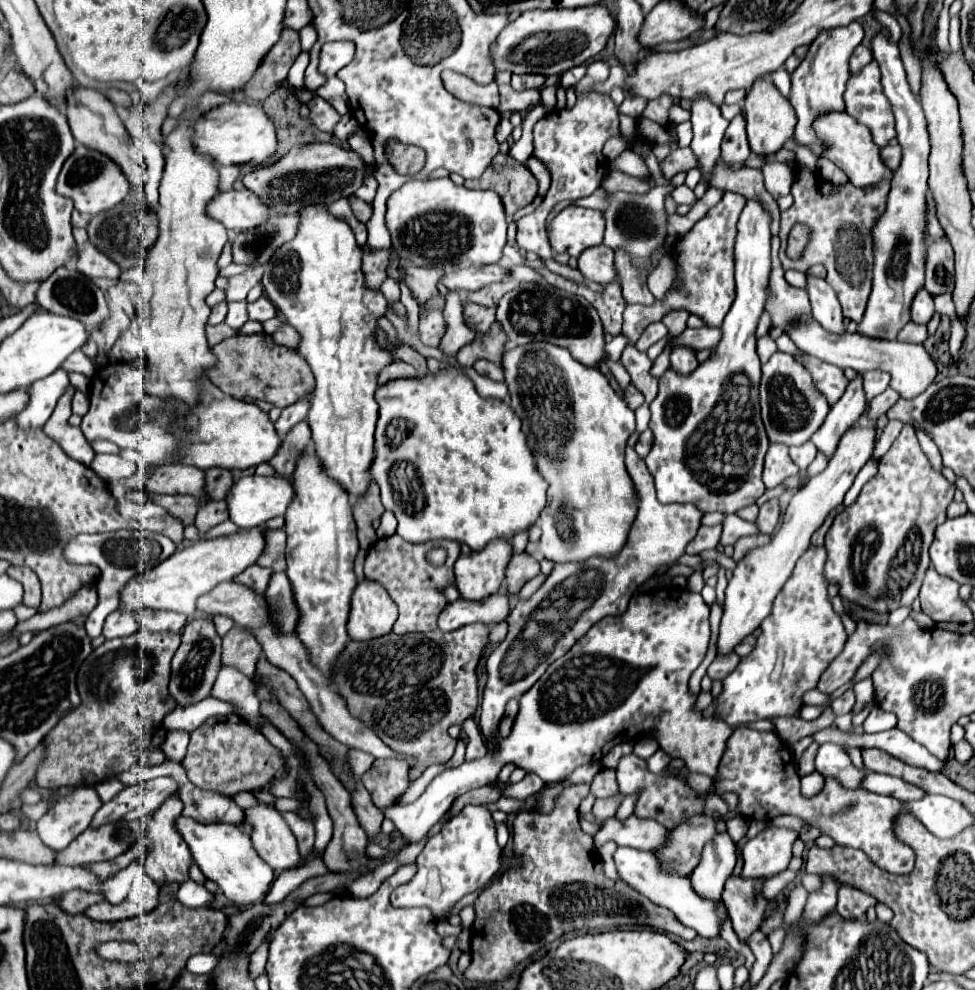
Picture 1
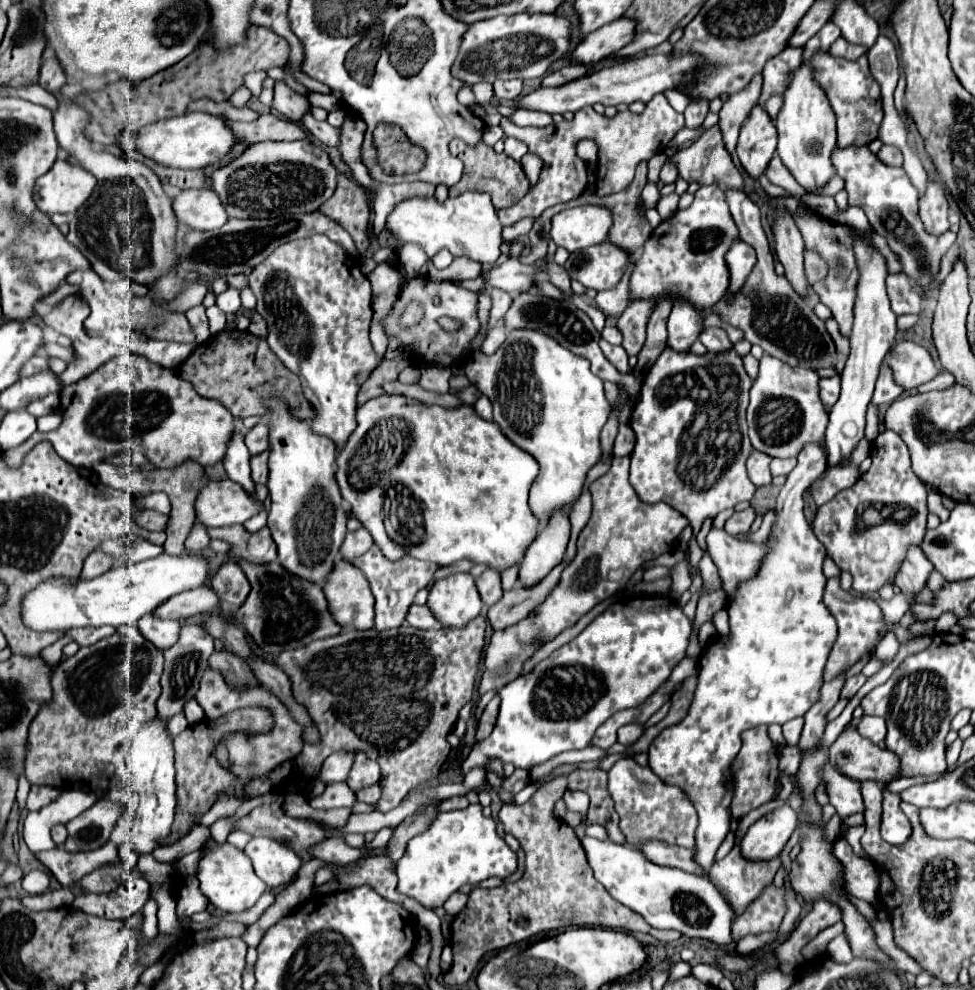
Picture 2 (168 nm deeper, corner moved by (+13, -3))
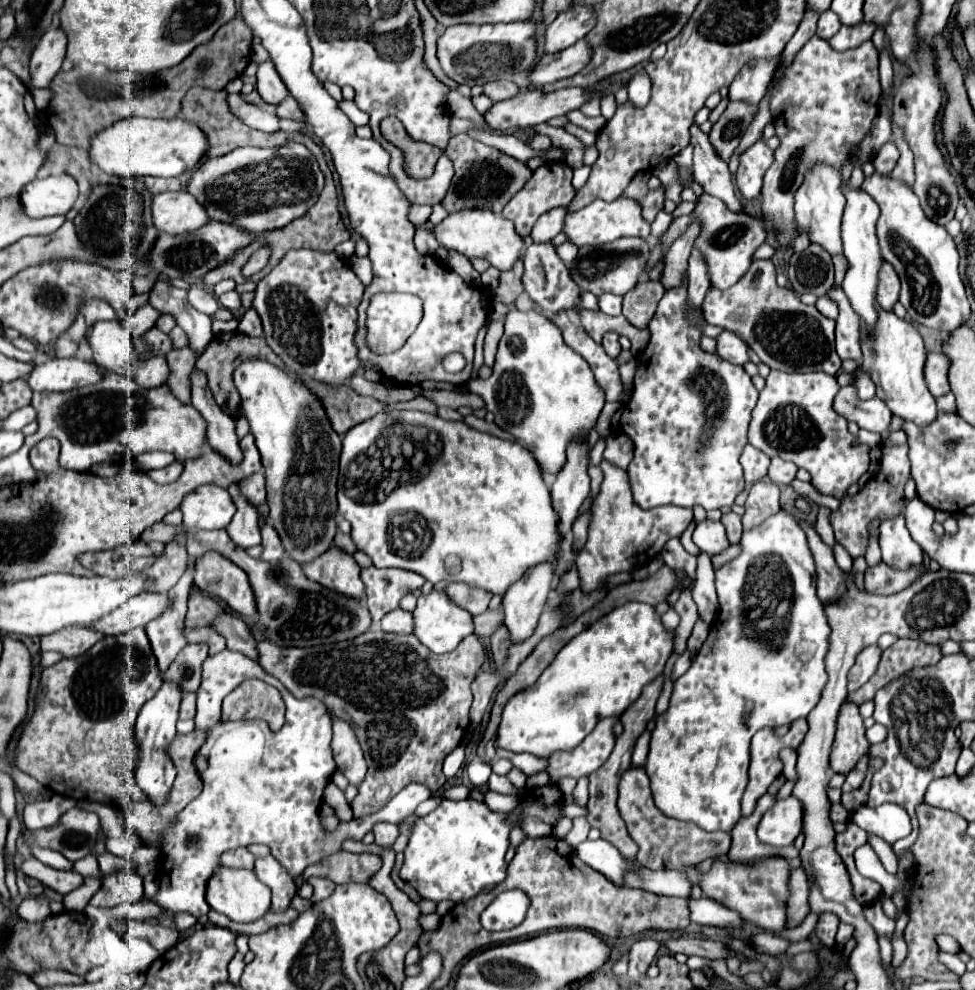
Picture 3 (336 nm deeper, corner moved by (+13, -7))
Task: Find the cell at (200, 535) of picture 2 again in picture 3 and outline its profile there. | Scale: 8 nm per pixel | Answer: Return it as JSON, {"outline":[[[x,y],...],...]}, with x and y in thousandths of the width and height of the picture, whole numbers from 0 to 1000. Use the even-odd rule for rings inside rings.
{"outline":[[[194,567],[190,581],[184,585],[184,589],[173,597],[173,603],[177,603],[177,615],[169,615],[171,619],[165,619],[165,623],[153,627],[149,631],[151,643],[157,654],[157,662],[161,666],[163,680],[167,682],[169,676],[177,670],[186,654],[192,652],[188,643],[188,625],[192,617],[192,603],[198,593],[198,571]]]}

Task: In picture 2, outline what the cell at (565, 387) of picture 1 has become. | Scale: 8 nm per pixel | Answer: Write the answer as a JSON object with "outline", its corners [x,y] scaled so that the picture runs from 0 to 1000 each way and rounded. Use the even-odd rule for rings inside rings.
{"outline":[[[543,332],[524,334],[518,346],[502,361],[497,357],[485,357],[479,365],[477,379],[502,401],[506,409],[506,425],[514,431],[518,441],[551,464],[553,480],[543,496],[543,512],[549,522],[561,530],[569,518],[586,514],[586,510],[596,502],[604,474],[618,462],[614,437],[627,417],[627,407],[621,403],[616,383],[606,377],[604,365],[588,359],[569,342]]]}

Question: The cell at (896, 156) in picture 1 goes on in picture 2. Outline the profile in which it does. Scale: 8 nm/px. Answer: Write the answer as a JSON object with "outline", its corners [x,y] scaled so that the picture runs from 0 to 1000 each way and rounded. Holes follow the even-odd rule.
{"outline":[[[906,146],[904,153],[899,155],[899,159],[902,159],[904,165],[908,165],[908,167],[912,167],[912,169],[924,169],[924,167],[926,167],[926,157],[924,157],[924,153],[922,153],[920,148],[916,148],[916,146]]]}

